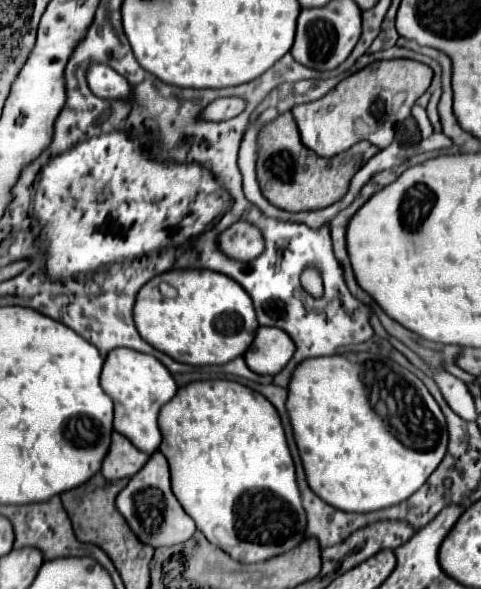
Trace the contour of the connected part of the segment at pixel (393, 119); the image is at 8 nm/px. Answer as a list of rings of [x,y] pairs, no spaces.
[[[396,58],[372,62],[338,82],[338,86],[334,86],[326,96],[292,108],[300,140],[324,158],[348,150],[360,140],[368,140],[378,148],[386,148],[394,140],[394,124],[410,116],[416,98],[426,92],[430,80],[430,66],[416,60]]]

